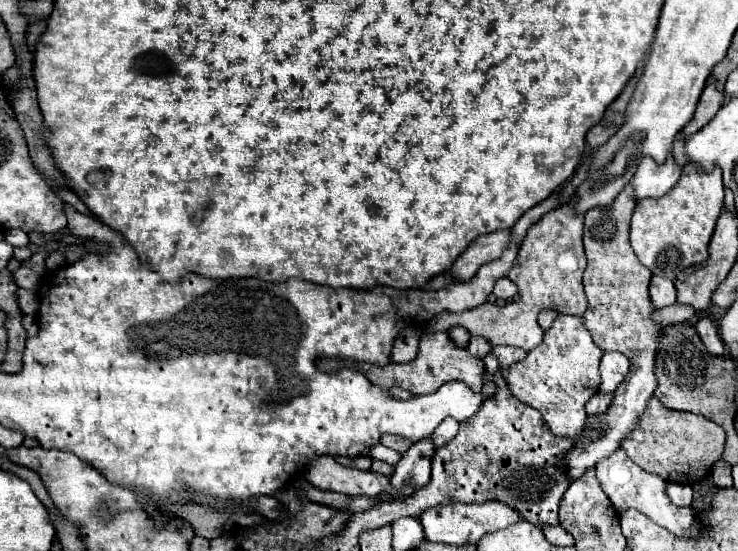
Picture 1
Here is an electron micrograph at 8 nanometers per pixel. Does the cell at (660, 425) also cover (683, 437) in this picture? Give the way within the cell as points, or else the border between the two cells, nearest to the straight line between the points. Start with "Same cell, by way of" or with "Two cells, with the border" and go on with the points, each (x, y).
Same cell, by way of (673, 424)

